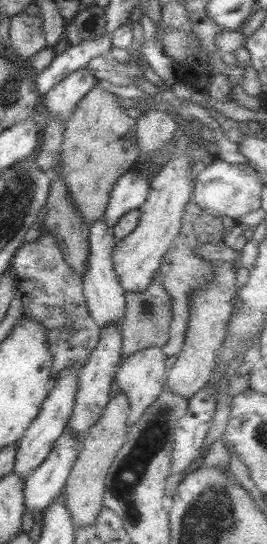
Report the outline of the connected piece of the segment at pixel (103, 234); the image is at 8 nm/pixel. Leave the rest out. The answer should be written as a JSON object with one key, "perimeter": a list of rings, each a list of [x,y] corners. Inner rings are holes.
{"perimeter":[[[104,215],[89,225],[89,230],[88,240],[91,255],[87,258],[86,268],[82,273],[82,286],[88,312],[101,329],[109,324],[118,325],[123,319],[126,312],[126,297],[115,273],[113,261],[111,261],[115,239],[110,227],[105,223]]]}

